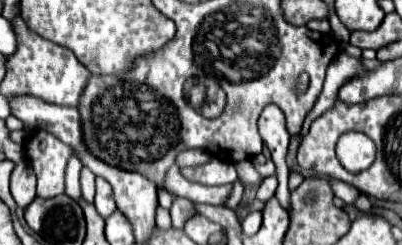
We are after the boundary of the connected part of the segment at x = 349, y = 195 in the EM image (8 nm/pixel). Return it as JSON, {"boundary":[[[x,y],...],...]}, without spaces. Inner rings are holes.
{"boundary":[[[327,179],[333,187],[333,193],[339,197],[339,199],[343,199],[347,205],[349,203],[353,203],[355,201],[355,197],[359,195],[359,191],[355,189],[355,187],[351,187],[351,185],[347,185],[347,183],[343,183],[343,181],[337,181],[337,179]]]}

